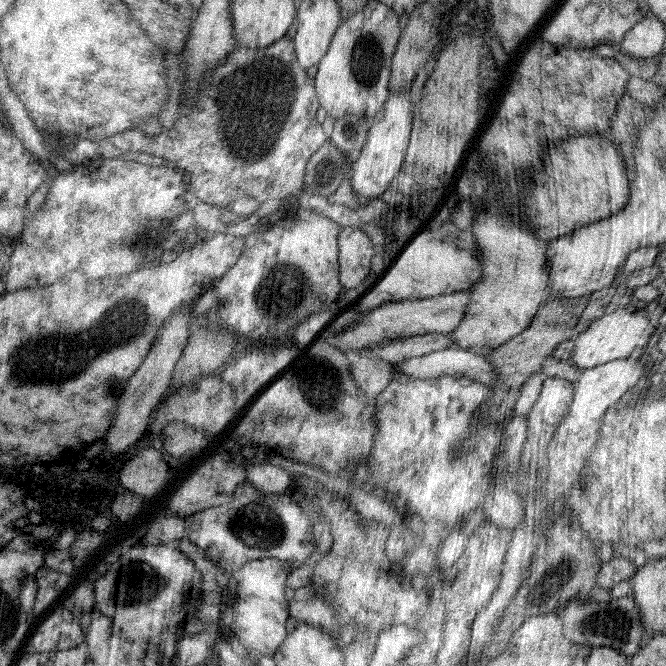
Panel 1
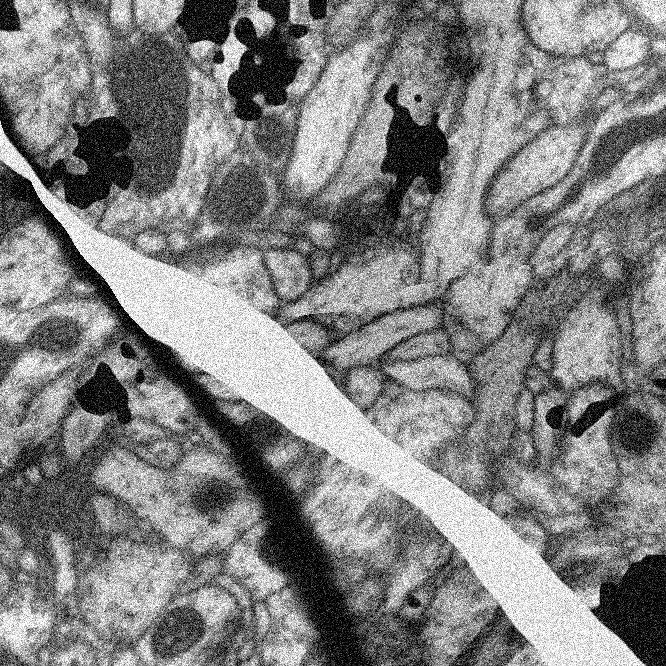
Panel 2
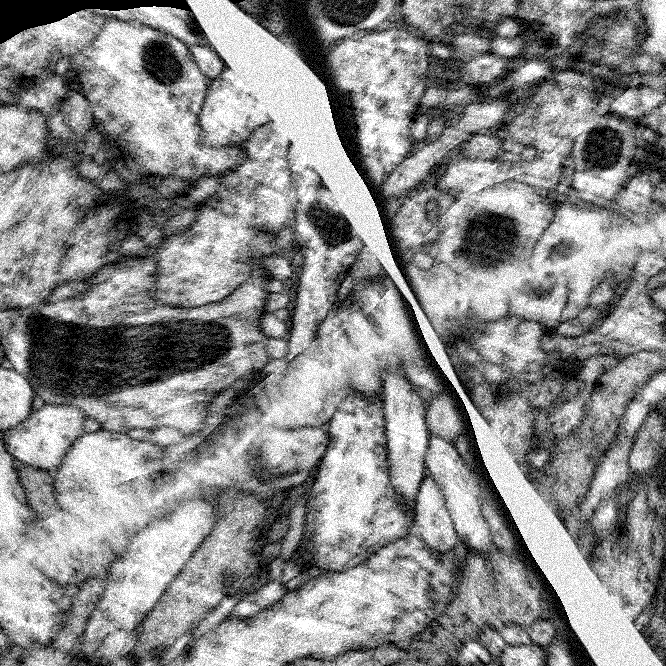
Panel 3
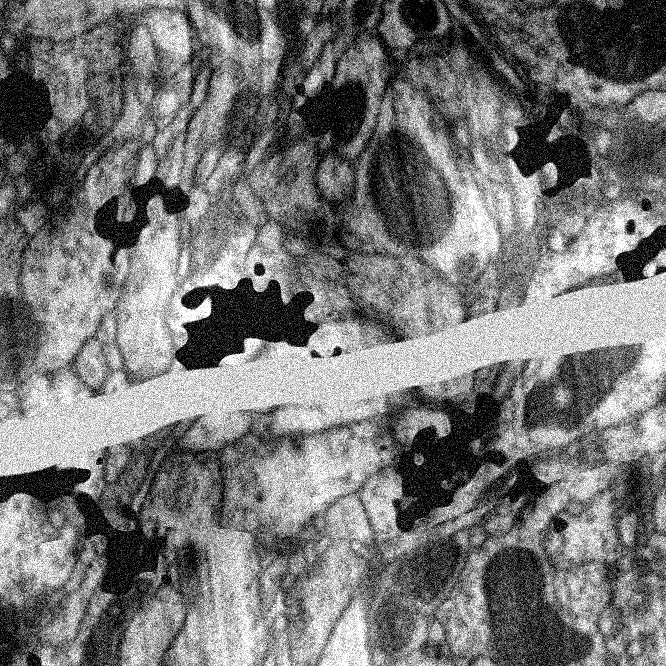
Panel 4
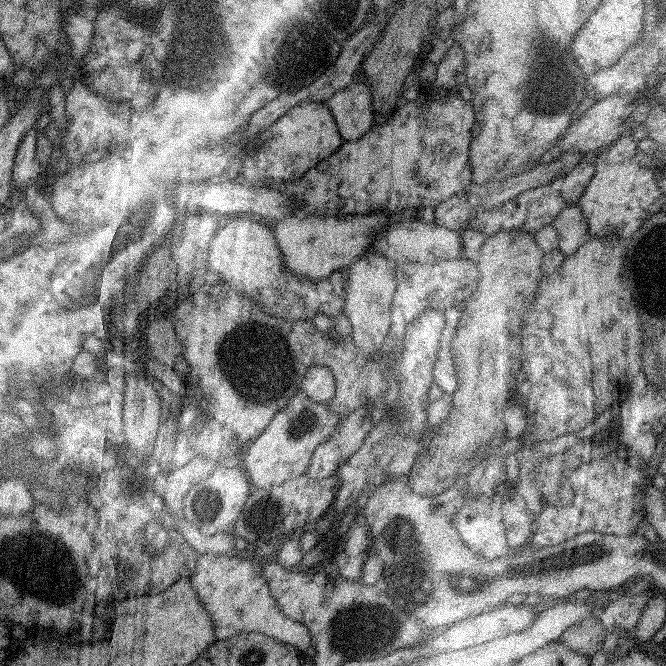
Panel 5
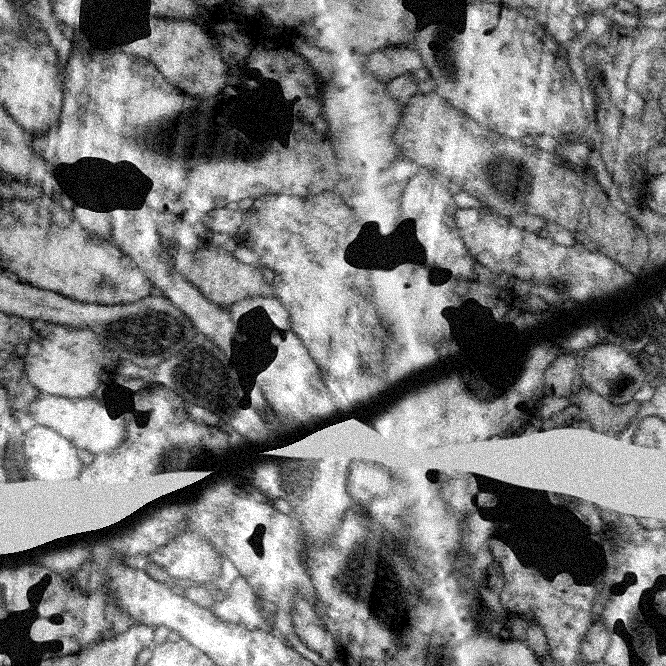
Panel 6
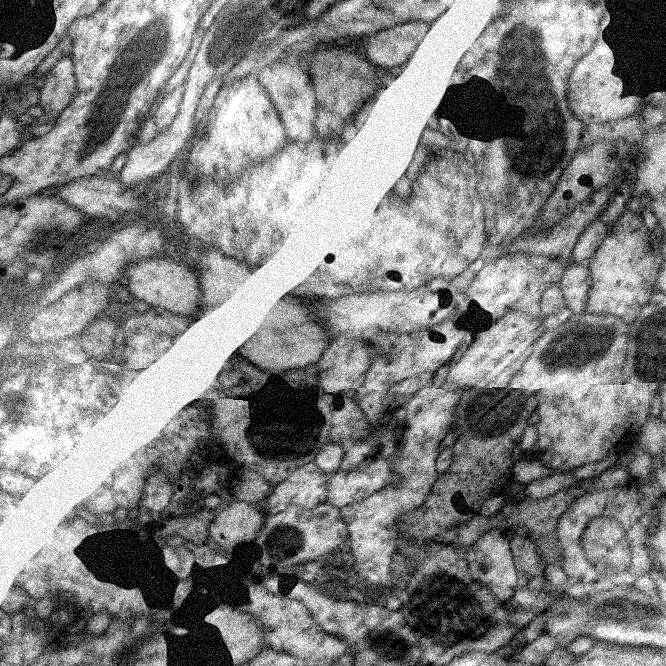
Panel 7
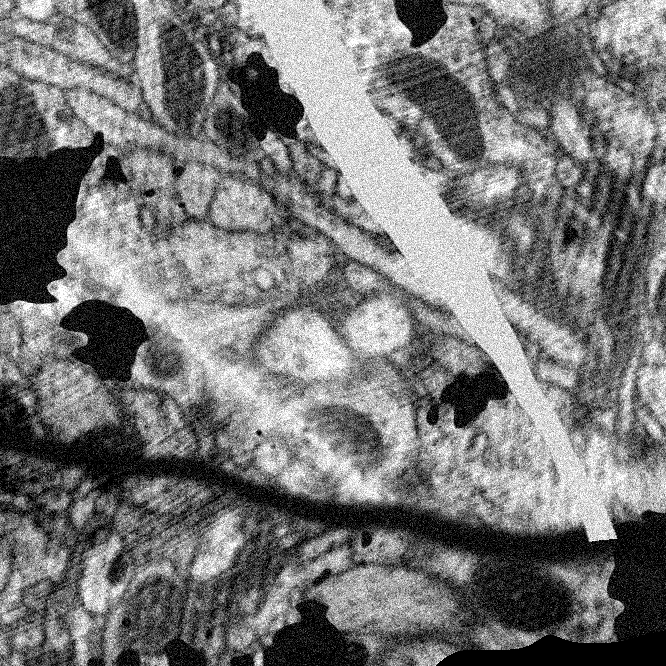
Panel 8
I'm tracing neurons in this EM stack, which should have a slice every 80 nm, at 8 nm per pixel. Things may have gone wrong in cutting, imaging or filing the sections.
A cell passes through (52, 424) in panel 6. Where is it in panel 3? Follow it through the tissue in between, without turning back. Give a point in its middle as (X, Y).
(36, 447)

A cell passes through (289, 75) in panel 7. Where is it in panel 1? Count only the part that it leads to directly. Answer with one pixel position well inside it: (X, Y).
(356, 251)

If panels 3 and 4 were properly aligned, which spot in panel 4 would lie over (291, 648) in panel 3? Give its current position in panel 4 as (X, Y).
(203, 596)

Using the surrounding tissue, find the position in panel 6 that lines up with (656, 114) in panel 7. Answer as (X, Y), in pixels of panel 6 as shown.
(219, 4)

